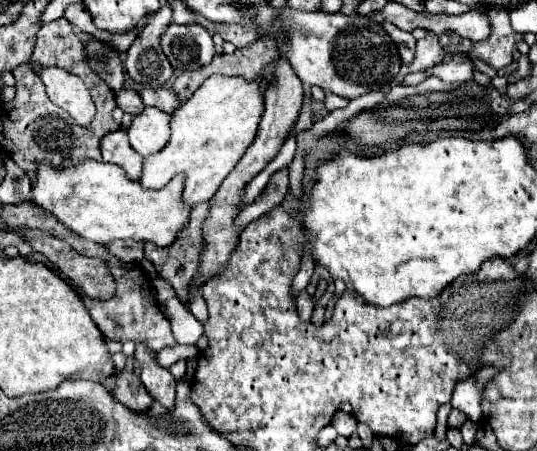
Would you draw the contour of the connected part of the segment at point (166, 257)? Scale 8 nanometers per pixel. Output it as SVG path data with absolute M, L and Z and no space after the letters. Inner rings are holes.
M200 203L196 207L192 207L192 215L190 215L190 223L188 227L184 227L176 239L176 243L172 243L170 247L156 247L152 243L144 245L144 255L148 261L152 261L154 269L158 271L160 277L164 277L174 289L176 295L182 299L184 295L188 295L188 283L192 281L192 277L198 271L200 265L200 253L202 253L202 223L206 219L208 213L208 203Z

